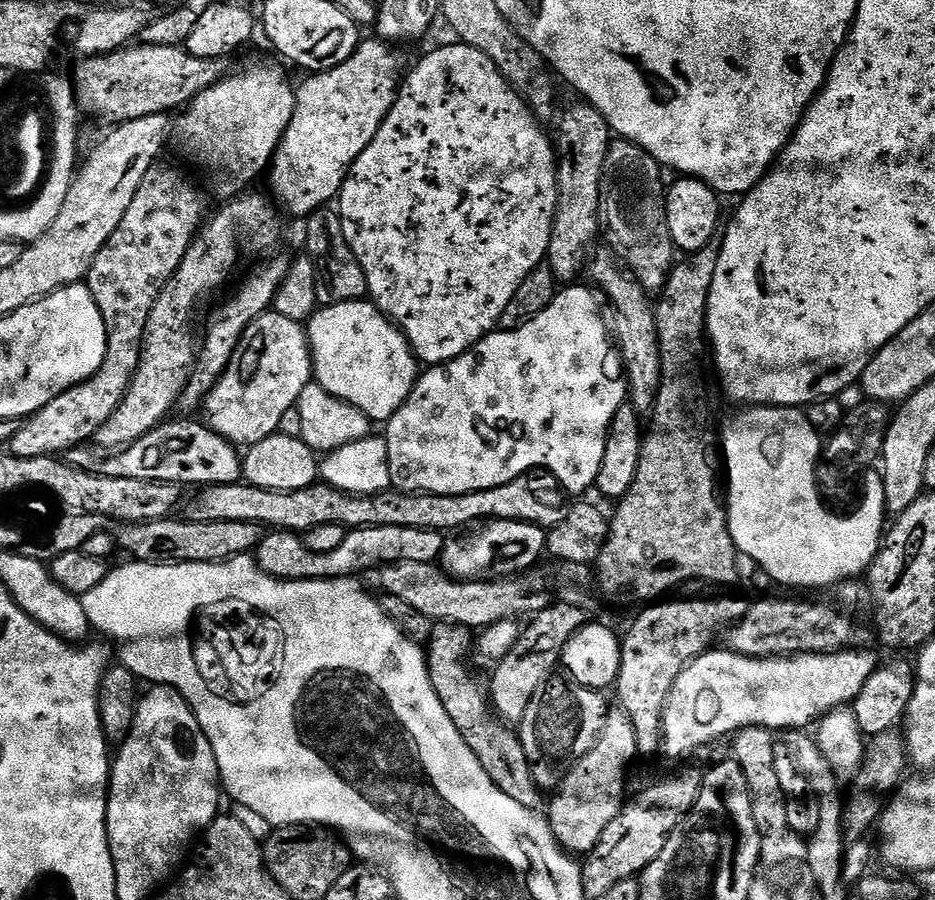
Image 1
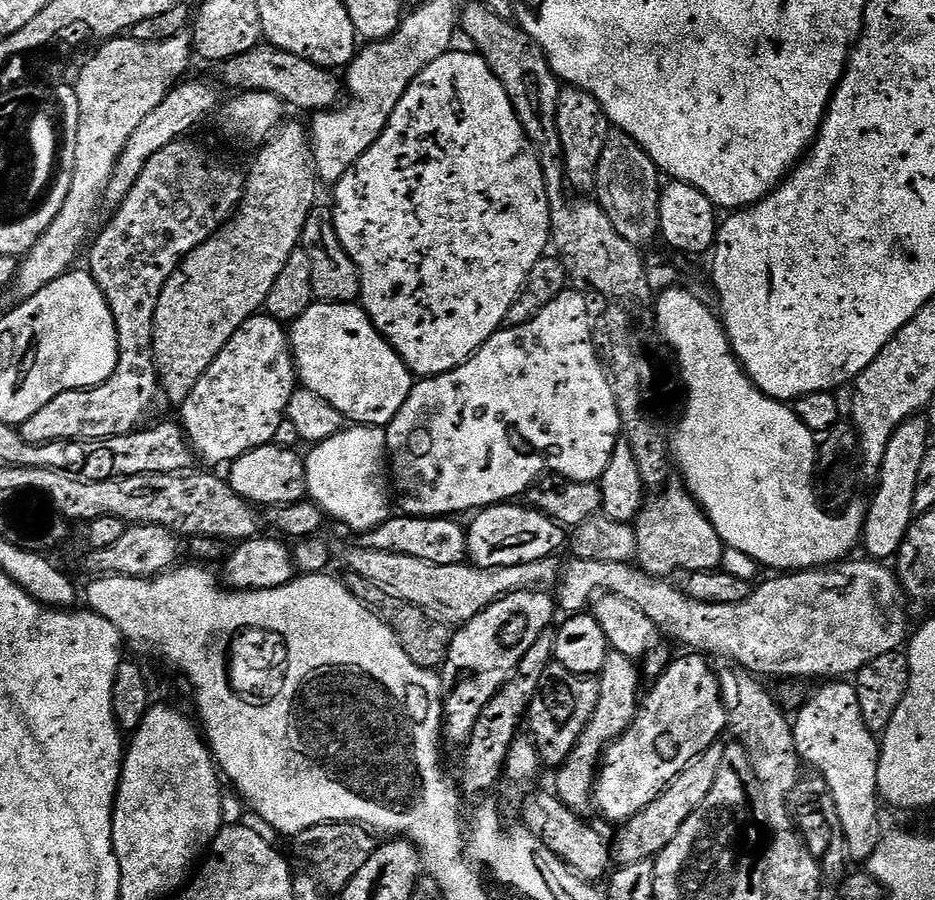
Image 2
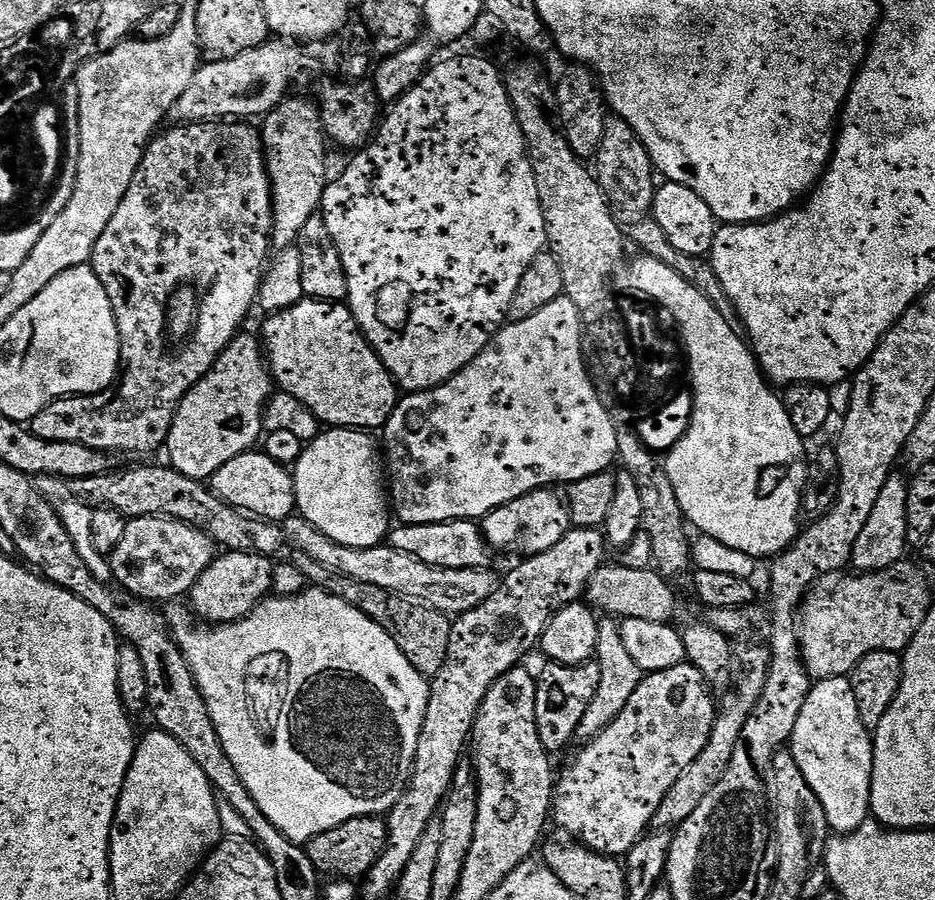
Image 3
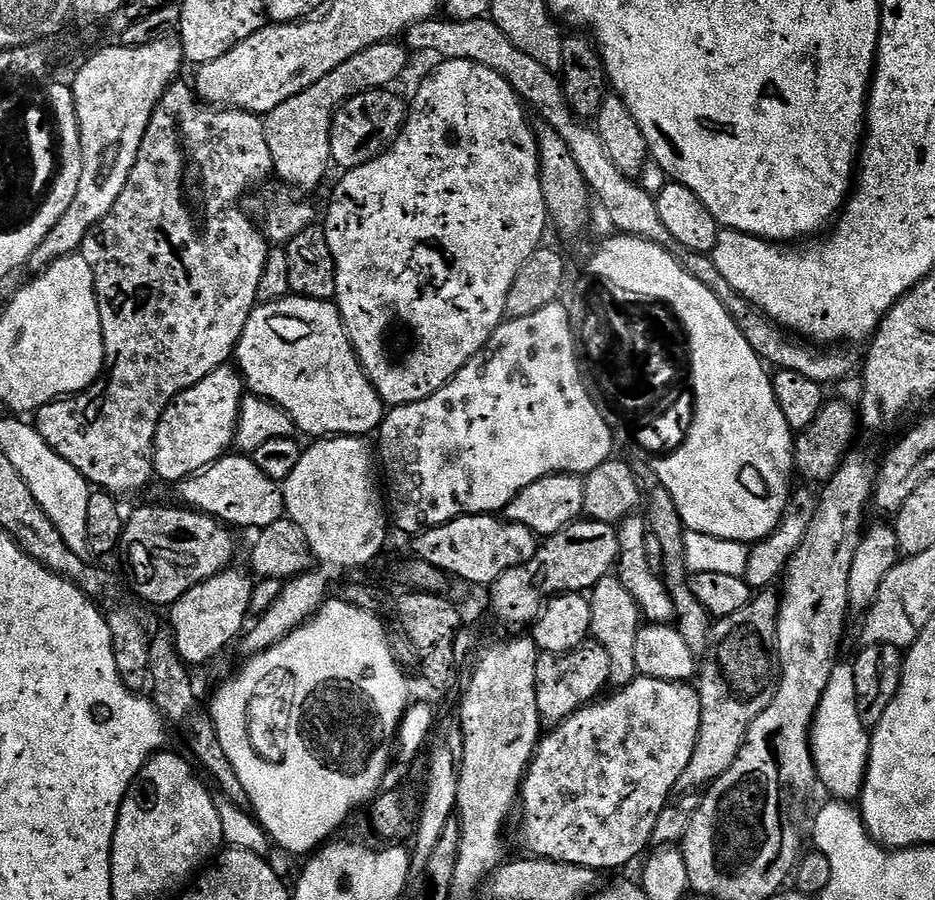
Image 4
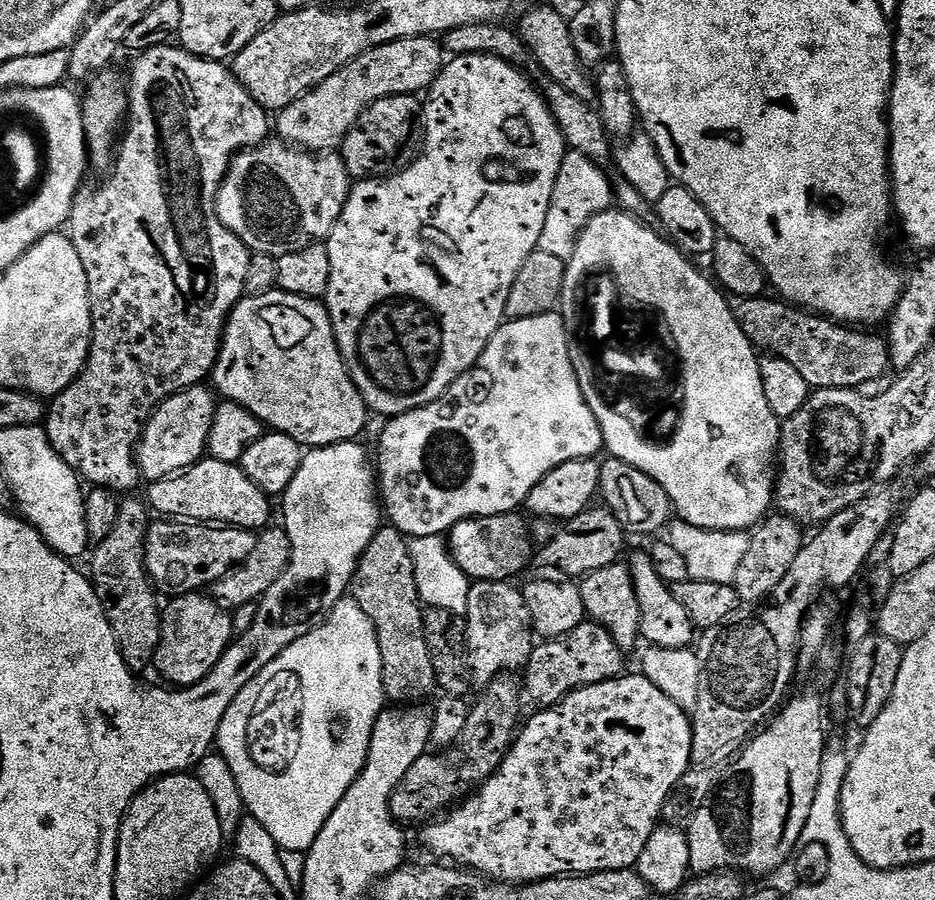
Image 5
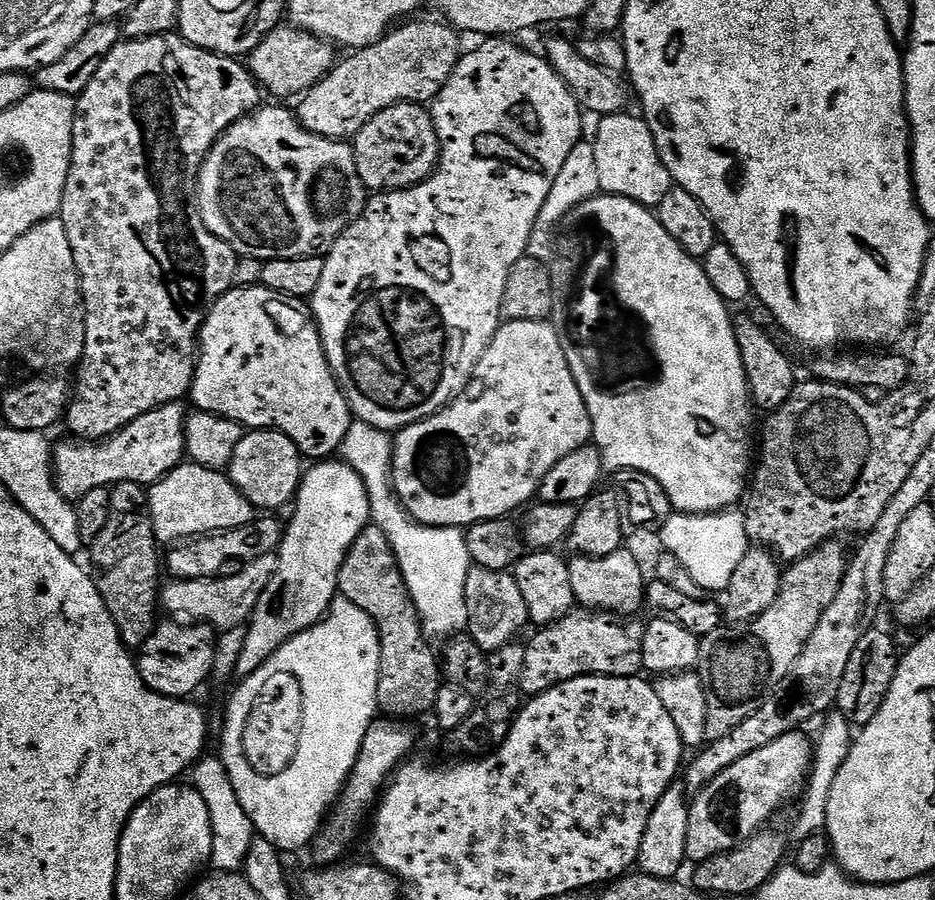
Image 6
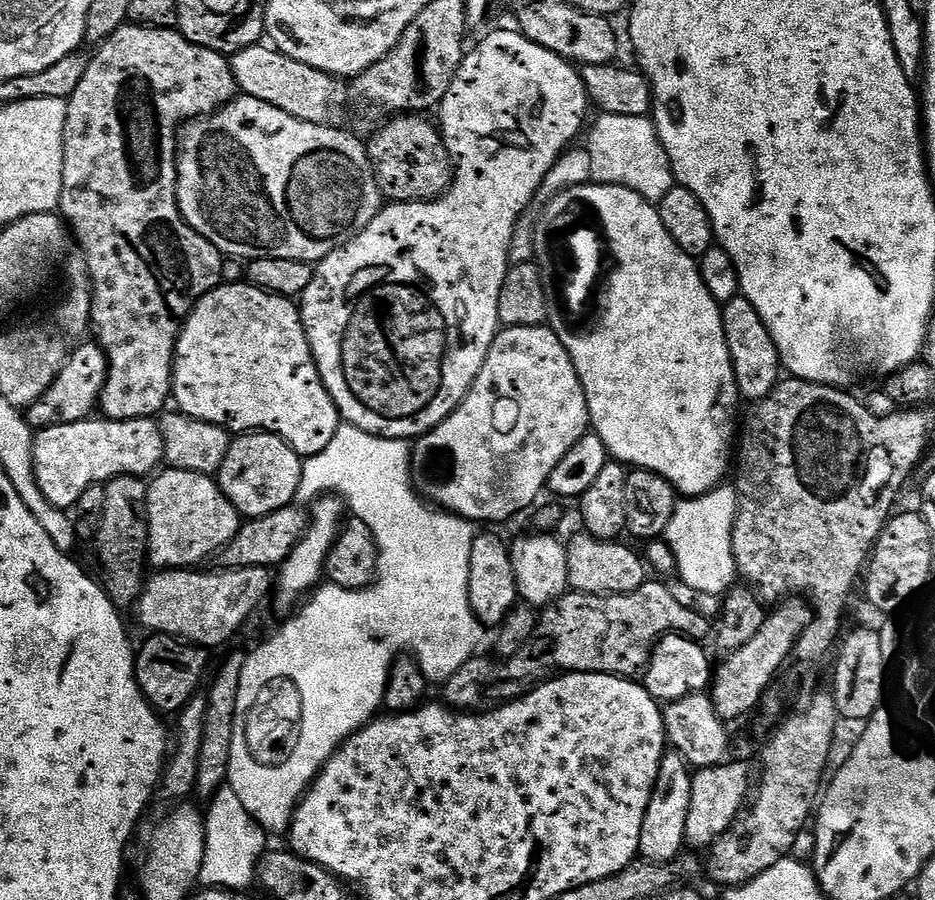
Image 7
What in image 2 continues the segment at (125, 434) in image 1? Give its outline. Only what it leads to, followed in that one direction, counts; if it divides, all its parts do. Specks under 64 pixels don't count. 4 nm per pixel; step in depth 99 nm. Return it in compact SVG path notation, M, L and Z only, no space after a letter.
M281 123L271 140L259 149L252 169L247 169L244 183L244 199L234 215L206 242L199 244L186 254L179 266L170 274L158 306L154 310L152 323L152 357L156 360L156 371L160 378L162 396L175 406L182 406L194 390L194 386L210 370L214 358L222 354L226 342L249 318L263 309L274 281L294 250L301 247L306 218L310 210L317 207L316 184L318 173L312 159L312 141L307 127L300 124Z

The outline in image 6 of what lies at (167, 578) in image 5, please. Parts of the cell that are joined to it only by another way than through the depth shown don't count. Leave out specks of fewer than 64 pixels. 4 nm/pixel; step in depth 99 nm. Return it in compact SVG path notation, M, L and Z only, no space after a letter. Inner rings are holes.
M253 519L251 524L238 526L229 532L217 532L211 536L193 539L173 547L172 553L166 556L166 572L169 577L177 580L211 580L219 577L231 560L247 562L263 556L271 556L280 547L284 539L285 525L276 520ZM176 548L176 549L175 549ZM224 568L224 569L223 569Z

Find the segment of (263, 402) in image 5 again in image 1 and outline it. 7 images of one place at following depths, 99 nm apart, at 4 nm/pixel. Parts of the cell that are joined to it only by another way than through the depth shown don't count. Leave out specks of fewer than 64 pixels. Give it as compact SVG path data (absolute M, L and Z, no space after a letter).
M371 299L351 300L350 302L338 302L337 304L326 304L317 307L315 314L311 320L307 321L308 329L308 345L312 351L312 374L315 383L322 386L322 390L326 390L330 394L334 394L334 398L342 398L342 402L350 402L350 406L358 406L358 410L362 410L362 414L366 414L369 420L373 422L387 422L390 417L395 414L406 402L406 398L410 398L412 387L416 385L418 379L418 361L415 352L413 352L408 340L403 332L372 303Z

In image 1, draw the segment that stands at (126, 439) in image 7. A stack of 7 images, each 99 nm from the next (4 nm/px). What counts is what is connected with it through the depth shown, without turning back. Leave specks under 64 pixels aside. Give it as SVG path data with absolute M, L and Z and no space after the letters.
M269 310L254 318L242 334L228 369L209 392L202 412L208 415L208 427L222 438L237 446L251 446L279 433L282 414L296 407L302 390L313 380L307 327Z

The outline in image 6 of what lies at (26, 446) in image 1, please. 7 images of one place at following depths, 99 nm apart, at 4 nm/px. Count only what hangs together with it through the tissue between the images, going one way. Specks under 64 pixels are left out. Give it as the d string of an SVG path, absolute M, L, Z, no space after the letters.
M169 34L141 40L121 39L97 66L84 92L75 97L76 113L72 123L70 174L66 178L66 190L62 194L58 218L62 226L66 226L66 238L70 238L74 266L80 275L80 298L84 310L84 355L78 365L80 373L76 376L76 384L74 380L66 413L66 425L68 424L69 430L73 432L69 433L77 441L106 440L122 431L127 424L134 422L142 414L160 408L163 404L183 401L191 393L192 378L196 373L200 328L204 325L204 317L212 303L237 283L238 257L229 244L222 242L222 238L210 234L208 227L200 223L190 193L196 183L196 175L200 172L200 164L212 148L213 142L231 124L238 122L249 112L256 111L261 103L260 96L262 97L261 89L239 59L207 52L188 44L179 34Z

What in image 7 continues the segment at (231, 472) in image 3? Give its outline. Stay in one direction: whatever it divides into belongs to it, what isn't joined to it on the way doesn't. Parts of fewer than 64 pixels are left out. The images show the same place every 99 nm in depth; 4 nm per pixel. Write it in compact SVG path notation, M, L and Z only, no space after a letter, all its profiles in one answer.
M171 466L151 477L146 519L146 556L156 570L188 570L203 565L200 563L207 556L215 557L236 537L242 523L240 511L228 501L226 494L222 494L219 483L212 476Z

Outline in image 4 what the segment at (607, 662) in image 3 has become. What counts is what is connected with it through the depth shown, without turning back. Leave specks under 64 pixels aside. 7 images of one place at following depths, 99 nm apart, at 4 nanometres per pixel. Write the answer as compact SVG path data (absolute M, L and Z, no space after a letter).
M616 574L602 577L590 589L588 601L590 602L590 622L592 623L591 639L600 644L606 650L606 654L610 654L608 683L613 689L619 690L626 687L638 675L635 663L638 634L642 627L640 607L634 602L630 590L626 590L626 586Z

